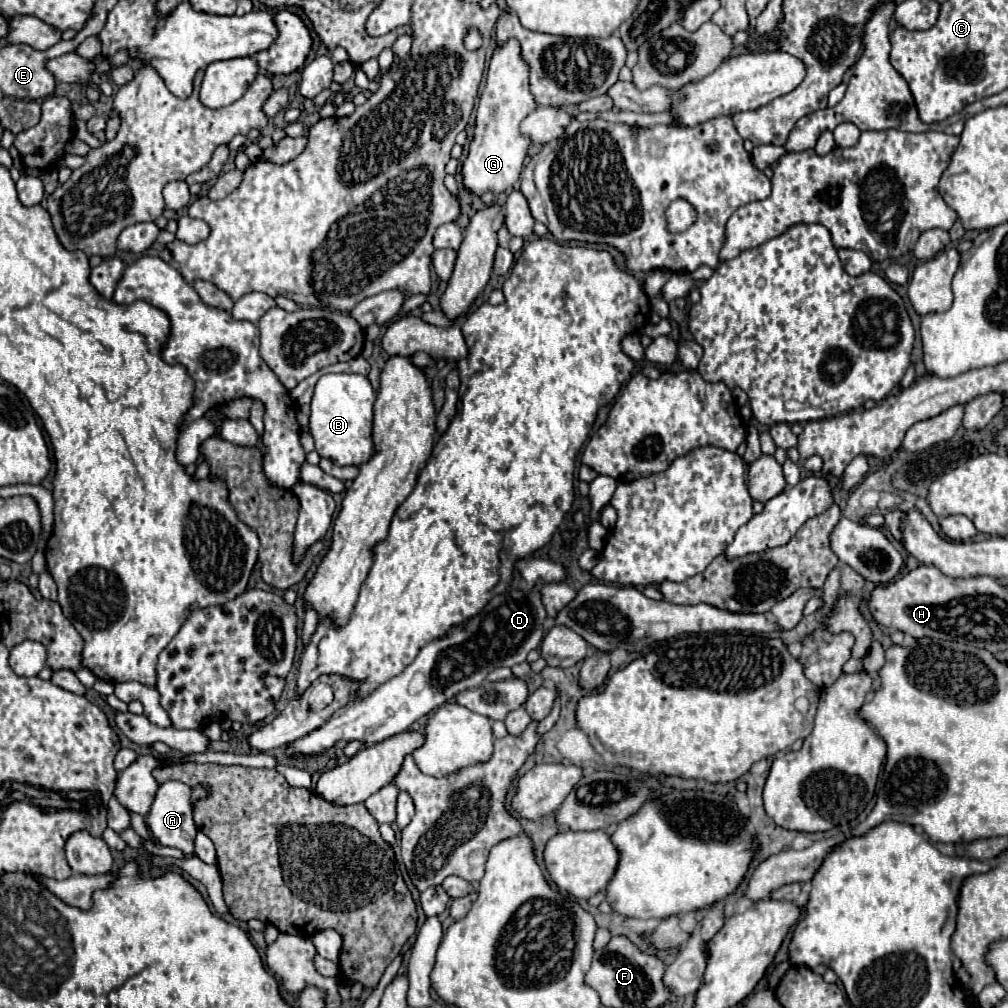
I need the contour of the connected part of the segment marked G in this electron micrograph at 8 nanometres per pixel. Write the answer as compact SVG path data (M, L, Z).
M509 38L495 48L487 68L487 80L477 108L475 136L461 170L465 188L477 196L487 190L501 194L519 180L527 150L531 146L531 138L521 134L521 122L535 108L537 102L529 90L529 64L521 56L521 44L515 38Z

